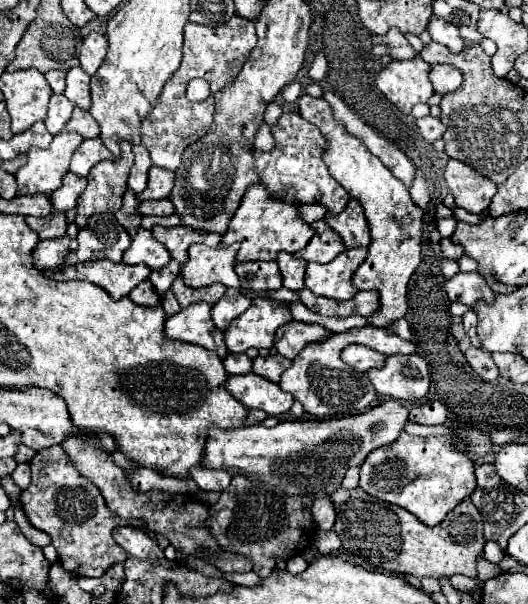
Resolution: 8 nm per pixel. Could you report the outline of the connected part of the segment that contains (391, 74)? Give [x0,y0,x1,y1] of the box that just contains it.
[376,59,434,113]

